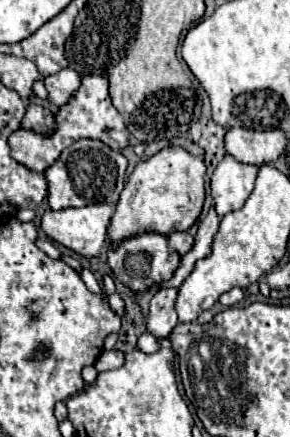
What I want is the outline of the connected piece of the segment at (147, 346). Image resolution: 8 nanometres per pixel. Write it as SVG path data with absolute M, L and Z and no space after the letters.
M145 332L141 338L139 338L139 342L137 342L137 348L146 354L155 353L159 348L159 343L157 339L149 334L149 332Z

